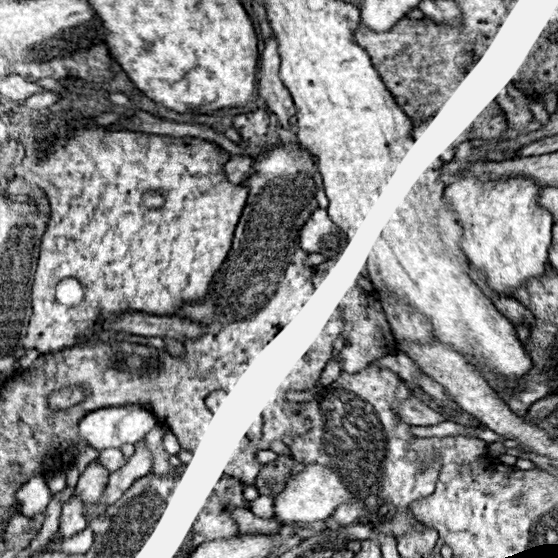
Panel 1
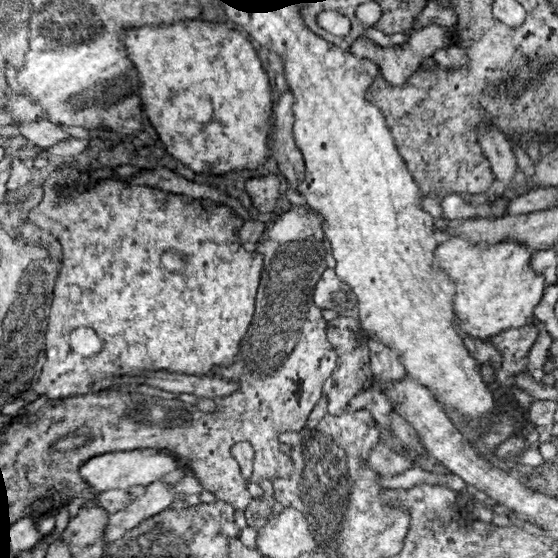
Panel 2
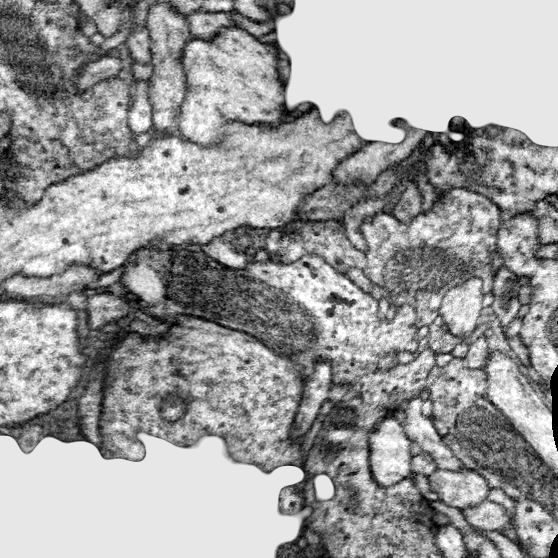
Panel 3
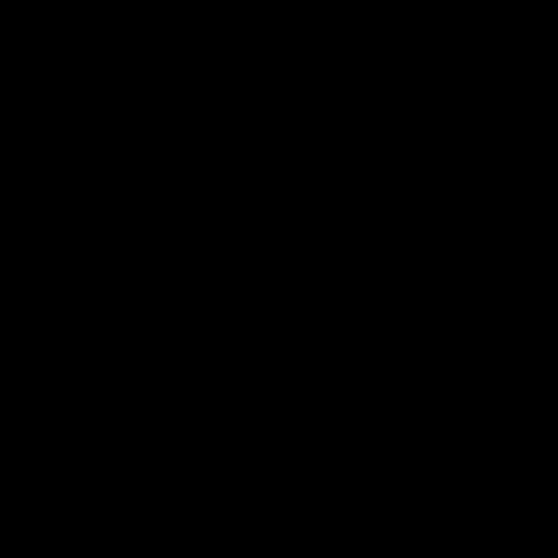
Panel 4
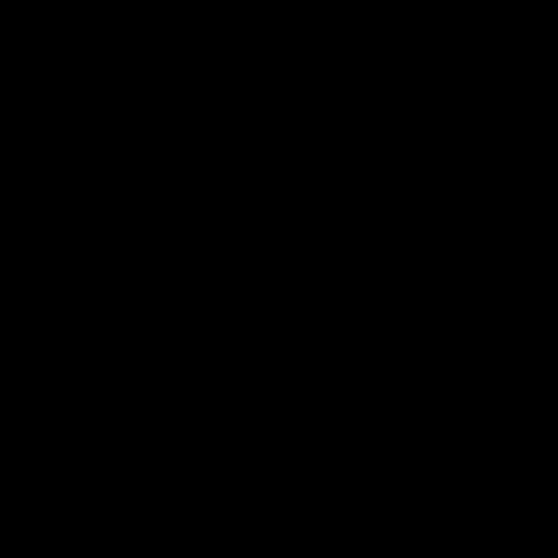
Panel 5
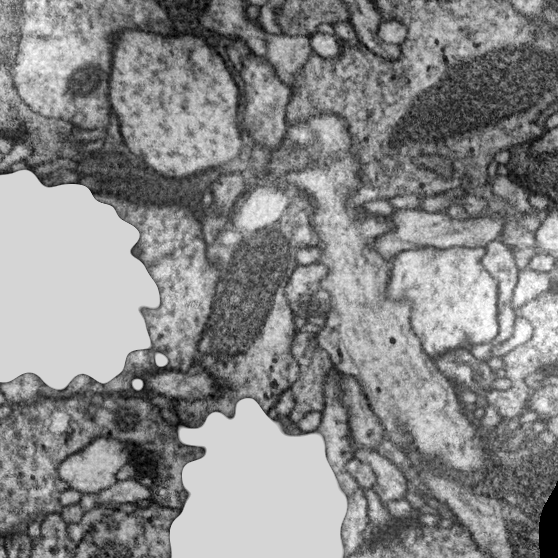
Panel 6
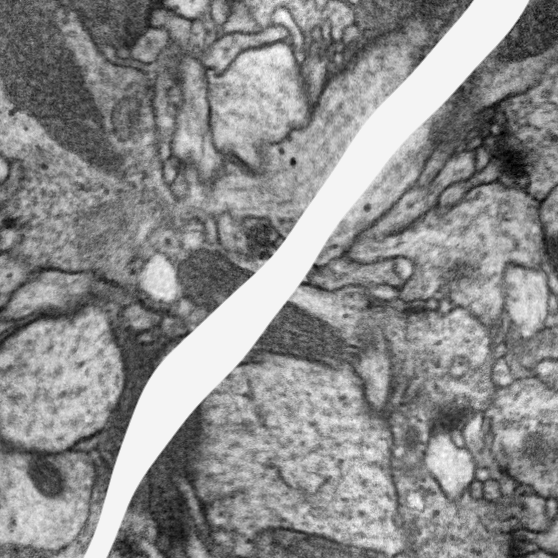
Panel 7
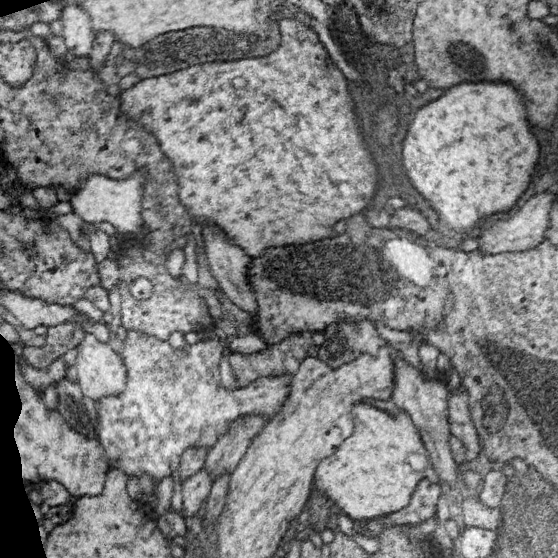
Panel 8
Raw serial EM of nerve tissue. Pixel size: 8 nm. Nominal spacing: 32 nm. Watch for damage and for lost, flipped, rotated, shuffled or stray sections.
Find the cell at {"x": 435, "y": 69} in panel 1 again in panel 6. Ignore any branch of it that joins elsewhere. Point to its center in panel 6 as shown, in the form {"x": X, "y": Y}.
{"x": 448, "y": 89}

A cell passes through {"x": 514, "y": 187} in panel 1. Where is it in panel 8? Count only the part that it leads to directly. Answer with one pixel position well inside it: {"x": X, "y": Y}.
{"x": 373, "y": 472}

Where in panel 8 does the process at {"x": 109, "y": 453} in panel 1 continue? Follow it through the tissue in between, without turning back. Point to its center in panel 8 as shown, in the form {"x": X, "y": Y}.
{"x": 45, "y": 197}

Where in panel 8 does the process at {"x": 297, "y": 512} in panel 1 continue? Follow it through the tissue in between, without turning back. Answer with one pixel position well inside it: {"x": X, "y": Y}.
{"x": 100, "y": 372}

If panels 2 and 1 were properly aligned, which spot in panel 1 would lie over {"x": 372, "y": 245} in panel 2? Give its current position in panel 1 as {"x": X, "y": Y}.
{"x": 365, "y": 181}

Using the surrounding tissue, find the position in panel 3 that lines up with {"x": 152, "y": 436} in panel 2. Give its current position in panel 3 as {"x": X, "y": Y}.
{"x": 358, "y": 438}

